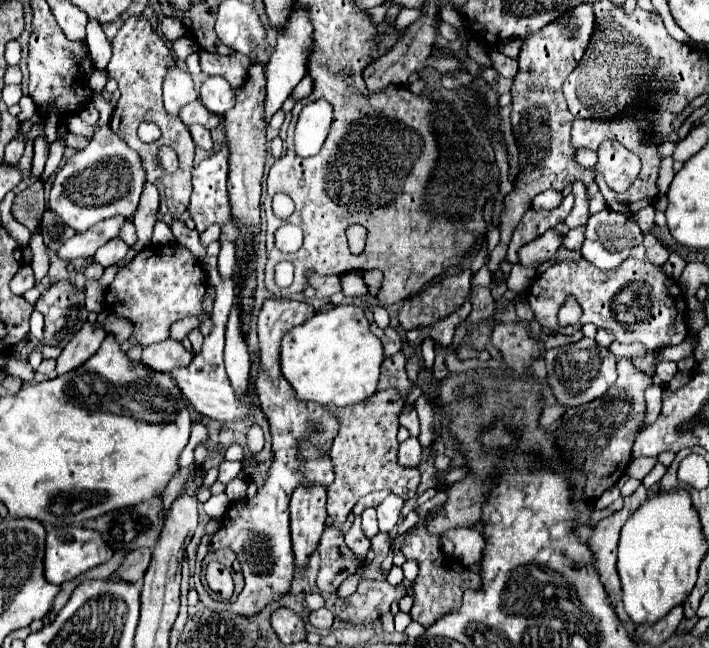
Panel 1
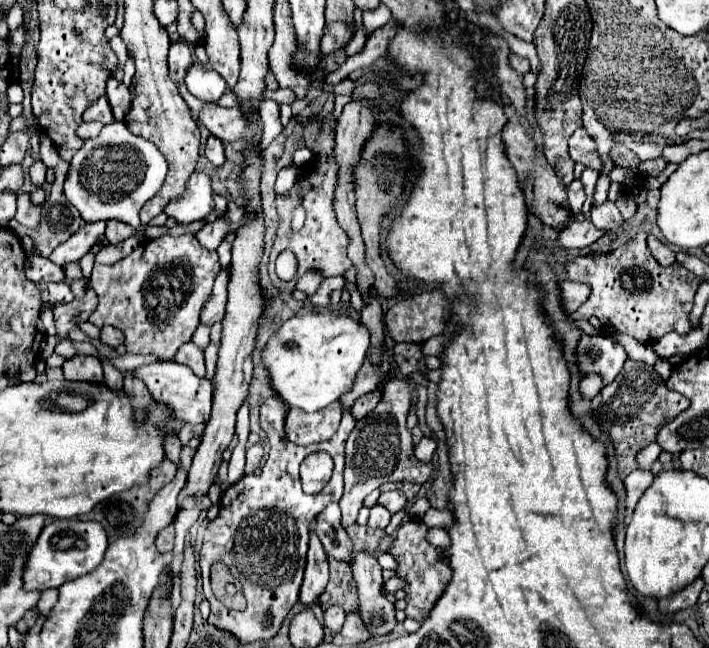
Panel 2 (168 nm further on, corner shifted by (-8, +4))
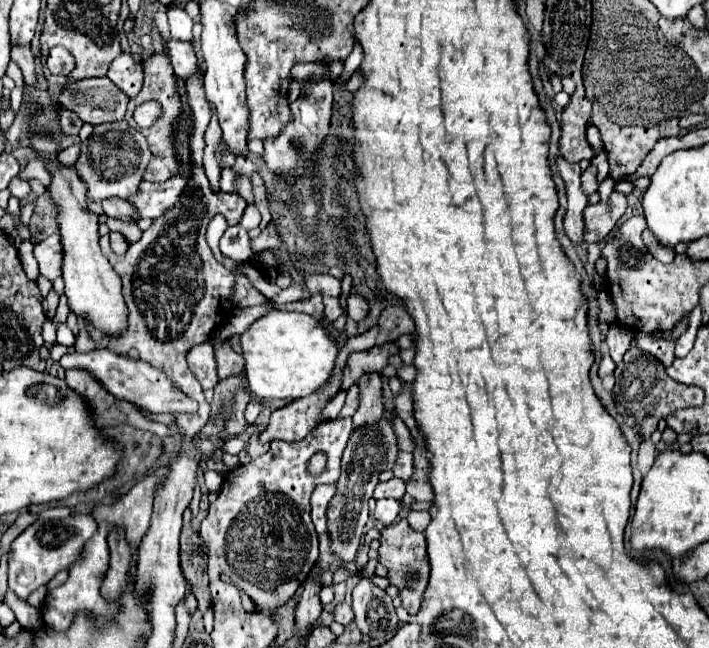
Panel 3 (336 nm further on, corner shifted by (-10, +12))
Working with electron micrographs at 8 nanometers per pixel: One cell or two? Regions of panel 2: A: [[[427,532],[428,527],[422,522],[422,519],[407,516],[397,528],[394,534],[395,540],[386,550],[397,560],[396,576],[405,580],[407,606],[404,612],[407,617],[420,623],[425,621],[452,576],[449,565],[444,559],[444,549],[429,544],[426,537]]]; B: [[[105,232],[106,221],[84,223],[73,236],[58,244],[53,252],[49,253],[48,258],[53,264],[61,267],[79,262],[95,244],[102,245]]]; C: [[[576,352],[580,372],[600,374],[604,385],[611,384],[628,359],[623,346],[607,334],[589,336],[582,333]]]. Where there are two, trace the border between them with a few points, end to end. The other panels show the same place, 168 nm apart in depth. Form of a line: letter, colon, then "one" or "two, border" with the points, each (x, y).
A: one
B: one
C: one

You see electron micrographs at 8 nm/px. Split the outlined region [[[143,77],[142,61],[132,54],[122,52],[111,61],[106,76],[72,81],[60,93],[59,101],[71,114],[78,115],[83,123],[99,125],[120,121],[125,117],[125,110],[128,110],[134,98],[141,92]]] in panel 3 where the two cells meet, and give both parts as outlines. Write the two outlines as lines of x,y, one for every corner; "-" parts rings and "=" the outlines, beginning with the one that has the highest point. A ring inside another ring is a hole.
123,52
111,61
107,71
107,78
129,97
131,103
141,92
143,77
142,61
132,54
=
107,75
72,81
60,93
59,101
83,123
94,125
123,120
131,104
129,97

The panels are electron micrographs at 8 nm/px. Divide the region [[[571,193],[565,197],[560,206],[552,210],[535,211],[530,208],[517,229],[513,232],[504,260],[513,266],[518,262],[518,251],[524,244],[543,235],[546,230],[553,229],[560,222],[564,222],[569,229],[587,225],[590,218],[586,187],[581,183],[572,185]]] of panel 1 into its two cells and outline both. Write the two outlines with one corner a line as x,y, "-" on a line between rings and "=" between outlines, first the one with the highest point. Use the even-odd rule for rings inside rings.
579,182
572,187
570,194
574,197
573,209
564,218
565,226
569,229
587,225
587,219
590,218
586,187
=
569,194
555,209
542,211
527,209
513,232
504,260
507,260
511,266
515,265
518,262
518,251
521,246
535,240
538,235
543,235
546,230
553,229
560,222
564,222
564,218
573,209
573,203
574,197

